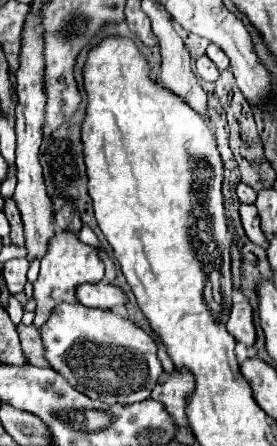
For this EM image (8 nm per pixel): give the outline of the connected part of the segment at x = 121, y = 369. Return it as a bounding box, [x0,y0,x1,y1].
[40,282,162,404]

